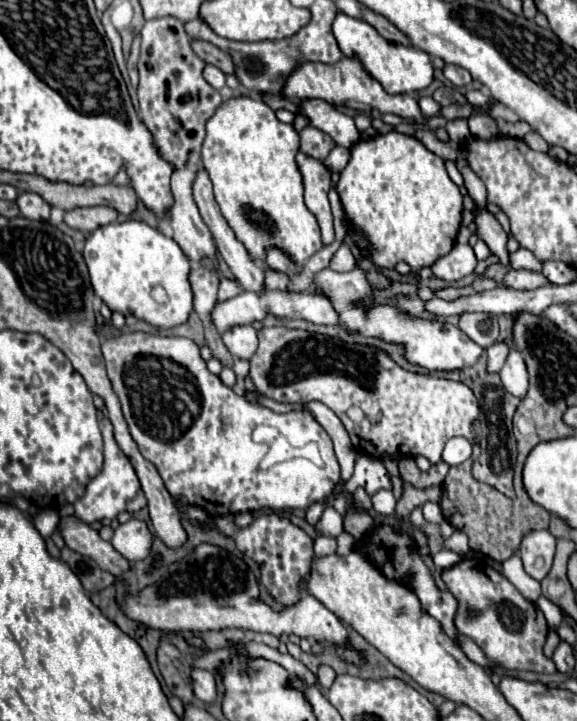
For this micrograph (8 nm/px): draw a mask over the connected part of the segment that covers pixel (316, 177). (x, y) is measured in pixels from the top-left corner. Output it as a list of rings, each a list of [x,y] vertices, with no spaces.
[[[298,152],[296,162],[302,170],[304,178],[304,202],[306,208],[316,216],[320,232],[322,232],[322,244],[334,242],[334,224],[332,224],[332,212],[328,202],[328,190],[330,190],[330,170],[320,162],[312,160],[310,156],[304,156]]]

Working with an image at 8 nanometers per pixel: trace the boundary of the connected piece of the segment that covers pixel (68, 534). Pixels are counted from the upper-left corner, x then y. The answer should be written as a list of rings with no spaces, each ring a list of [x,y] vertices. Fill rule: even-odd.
[[[72,516],[72,518],[62,518],[58,528],[68,548],[92,558],[102,570],[110,572],[112,576],[118,578],[130,570],[130,562],[120,552],[116,552],[116,548],[110,542],[102,540],[100,534],[92,530],[88,524]]]

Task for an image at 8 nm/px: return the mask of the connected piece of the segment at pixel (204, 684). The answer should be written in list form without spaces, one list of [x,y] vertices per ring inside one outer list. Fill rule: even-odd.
[[[192,668],[192,688],[194,688],[198,702],[206,704],[216,698],[216,682],[214,682],[212,672],[208,672],[208,670]]]

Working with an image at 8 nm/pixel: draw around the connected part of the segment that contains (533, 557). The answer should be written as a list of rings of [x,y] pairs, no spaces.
[[[548,530],[528,532],[520,544],[520,558],[524,562],[524,570],[534,580],[542,580],[552,568],[554,550],[556,550],[556,538]]]

